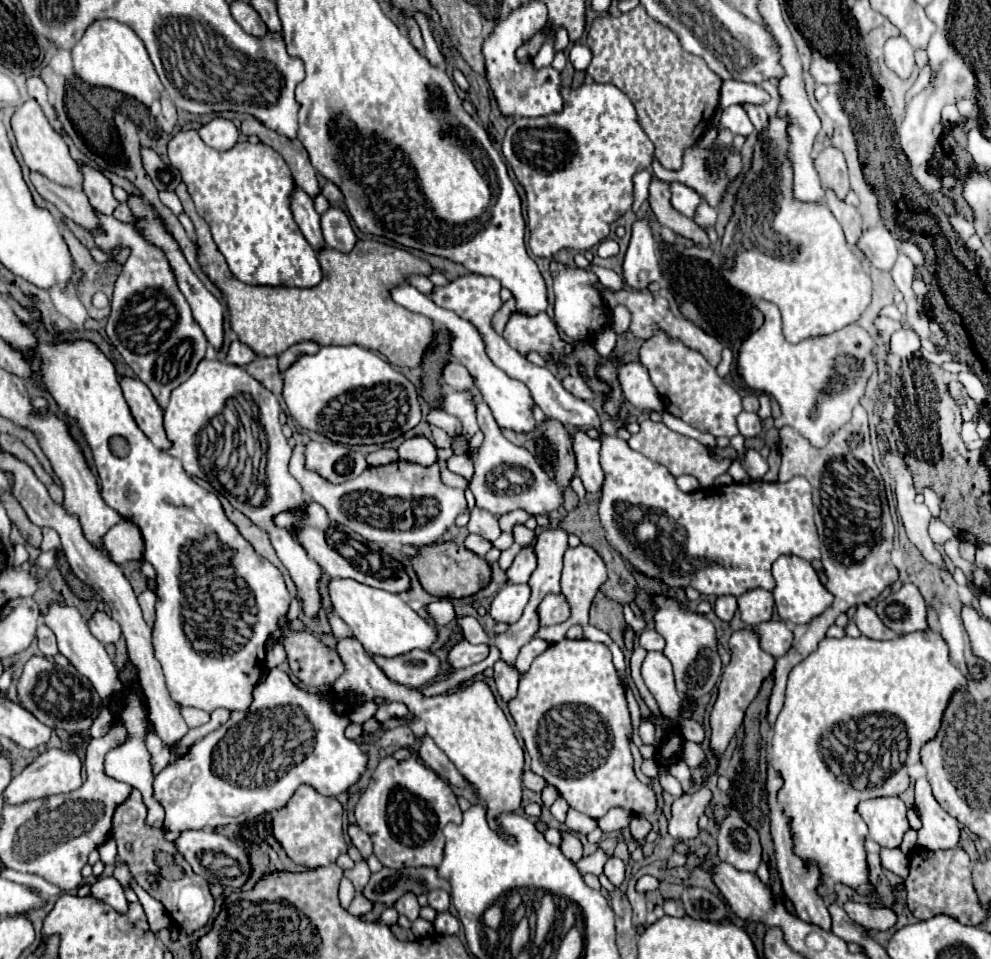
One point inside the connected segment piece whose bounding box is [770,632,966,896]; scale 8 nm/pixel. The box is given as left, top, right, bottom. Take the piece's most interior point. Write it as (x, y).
(856, 713)

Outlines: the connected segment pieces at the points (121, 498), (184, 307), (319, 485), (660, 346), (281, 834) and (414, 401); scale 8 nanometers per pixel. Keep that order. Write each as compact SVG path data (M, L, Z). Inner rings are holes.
M28 310L28 314L34 330L40 326L40 348L36 348L36 356L40 356L40 360L48 364L40 376L42 384L54 396L60 410L78 420L92 448L106 504L120 512L126 520L140 526L146 544L144 560L158 570L158 602L152 638L156 658L164 668L166 686L172 700L178 706L194 706L206 712L212 712L216 708L226 708L230 712L246 712L252 704L252 690L258 684L266 666L266 640L274 630L278 630L278 620L288 612L292 602L292 596L286 590L280 570L272 566L266 558L256 554L252 544L244 540L238 528L226 518L218 496L198 486L184 472L180 460L168 456L164 450L158 450L138 428L122 396L114 364L98 350L98 346L86 340L44 344L44 338L48 334L40 324L40 314L36 310ZM112 436L122 436L128 440L128 456L118 458L112 454L108 444Z
M97 214L101 226L92 232L96 245L105 252L111 252L116 246L132 250L116 280L106 334L134 374L150 388L158 404L166 408L170 392L186 382L196 372L198 362L206 356L206 336L192 318L190 306L178 288L174 270L164 252L146 242L130 224L122 224L113 216Z
M298 442L290 460L290 474L300 482L310 502L326 508L332 522L348 526L372 542L396 542L402 546L436 544L454 526L458 514L468 514L464 490L444 486L438 464L420 466L398 460L386 466L368 466L356 480L348 480L348 484L328 484L316 472L304 468L304 444Z
M658 332L652 340L644 342L640 362L648 368L652 384L672 416L714 436L732 438L738 434L736 418L742 412L740 394L716 374L716 368L710 366L700 352L692 352L678 340L670 340L664 332Z
M302 784L286 808L272 814L272 830L276 840L284 846L286 854L302 866L320 868L334 864L336 858L346 852L346 840L342 830L342 804L336 798L318 794L312 786Z
M322 346L314 356L302 356L284 374L284 402L290 416L306 430L340 444L386 444L420 424L422 412L416 386L376 352L362 346Z

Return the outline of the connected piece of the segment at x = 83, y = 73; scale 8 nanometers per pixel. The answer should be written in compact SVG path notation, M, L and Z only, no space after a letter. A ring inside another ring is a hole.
M98 20L92 24L92 28L88 28L82 40L72 48L72 62L74 72L82 82L94 88L118 90L126 96L136 98L144 106L150 106L164 92L164 86L152 66L152 60L148 58L142 40L132 28L116 20Z

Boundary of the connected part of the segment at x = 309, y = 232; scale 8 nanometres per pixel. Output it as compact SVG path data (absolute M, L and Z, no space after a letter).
M298 186L292 194L292 210L294 210L296 224L302 230L304 238L312 244L312 248L316 252L324 250L326 242L324 242L324 236L322 236L322 230L320 230L320 214L314 210L312 198Z

